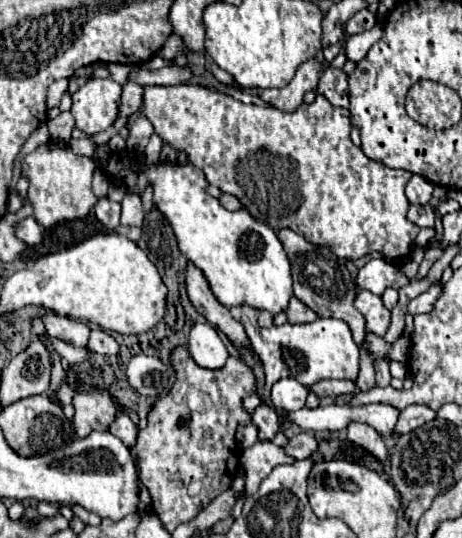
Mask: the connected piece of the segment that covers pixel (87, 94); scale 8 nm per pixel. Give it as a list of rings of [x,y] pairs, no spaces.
[[[91,79],[73,93],[71,113],[75,127],[85,135],[95,135],[113,125],[119,117],[121,85],[111,79]]]

